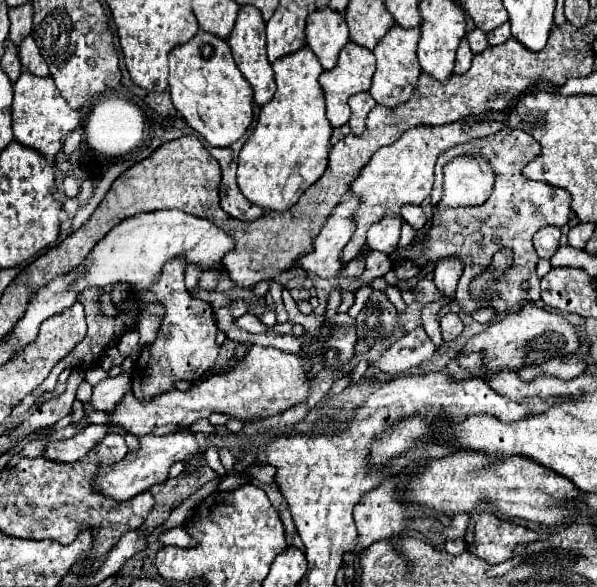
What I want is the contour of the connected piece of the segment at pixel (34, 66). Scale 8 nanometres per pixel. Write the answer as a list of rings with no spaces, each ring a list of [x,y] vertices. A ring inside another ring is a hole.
[[[32,36],[22,40],[22,44],[18,46],[18,52],[20,52],[22,66],[28,72],[32,72],[36,76],[48,76],[48,64],[44,62],[44,58],[42,58],[42,54],[40,54],[40,50],[38,50],[38,46],[36,46]]]

